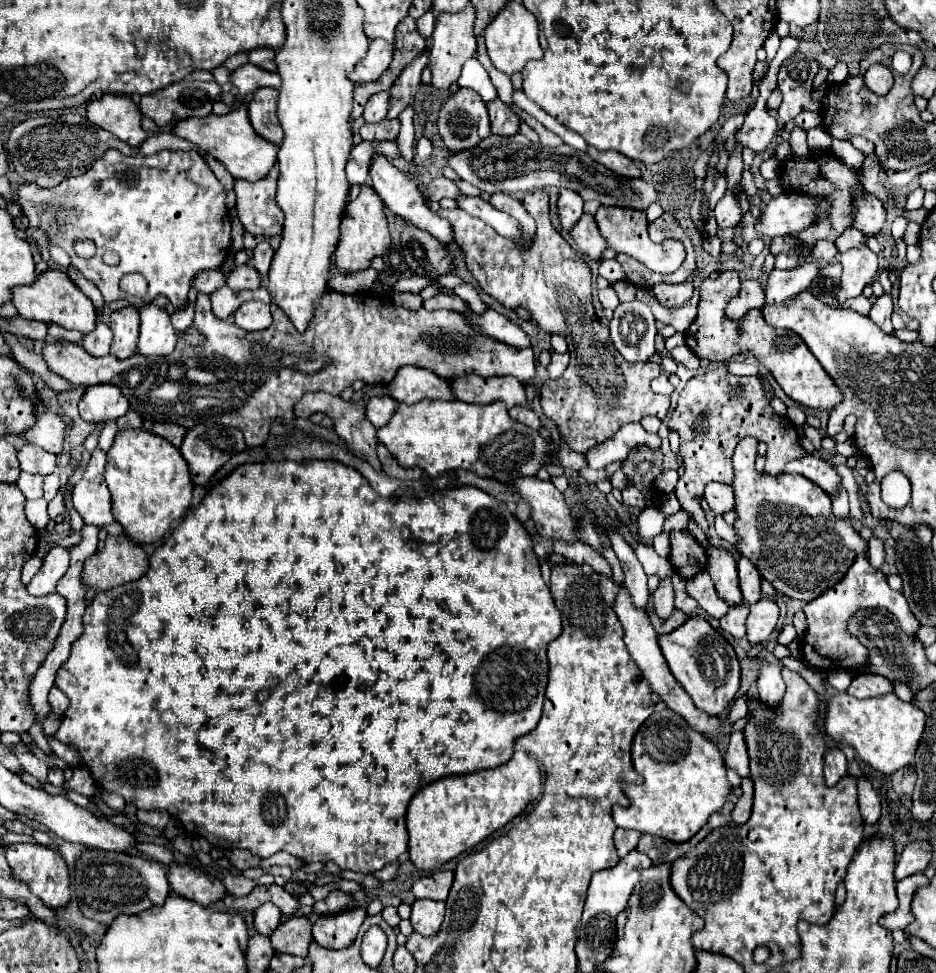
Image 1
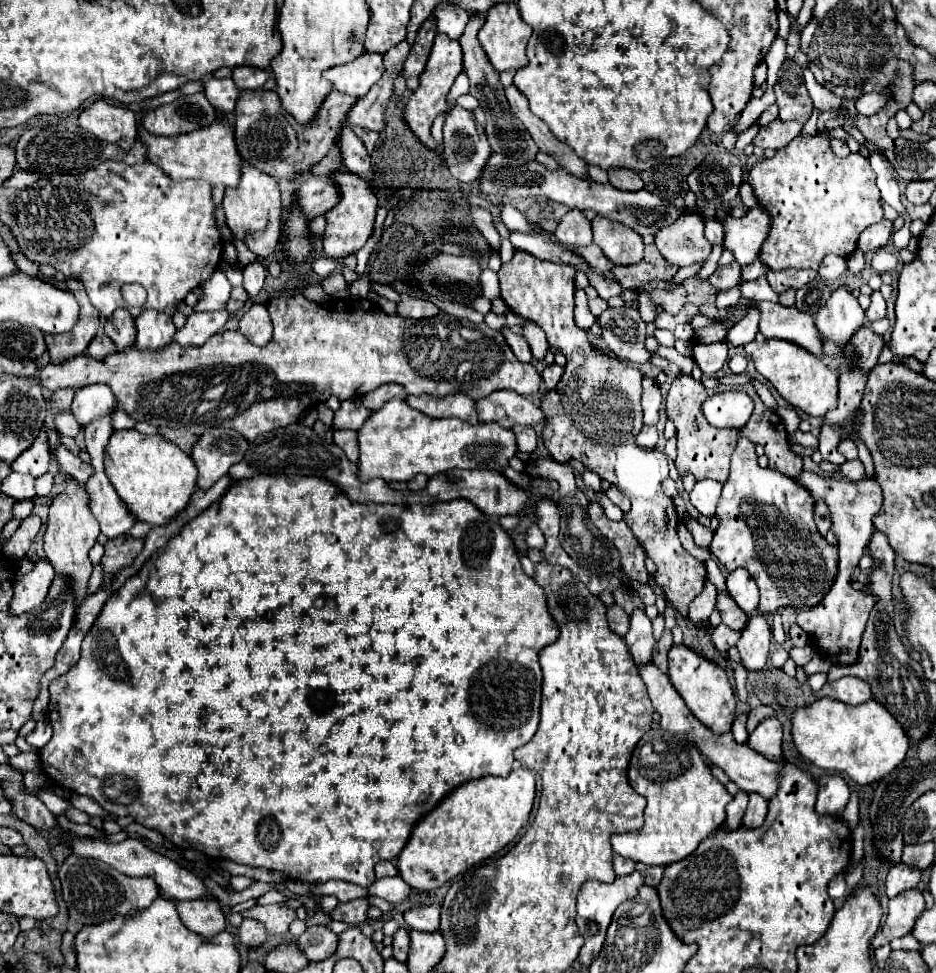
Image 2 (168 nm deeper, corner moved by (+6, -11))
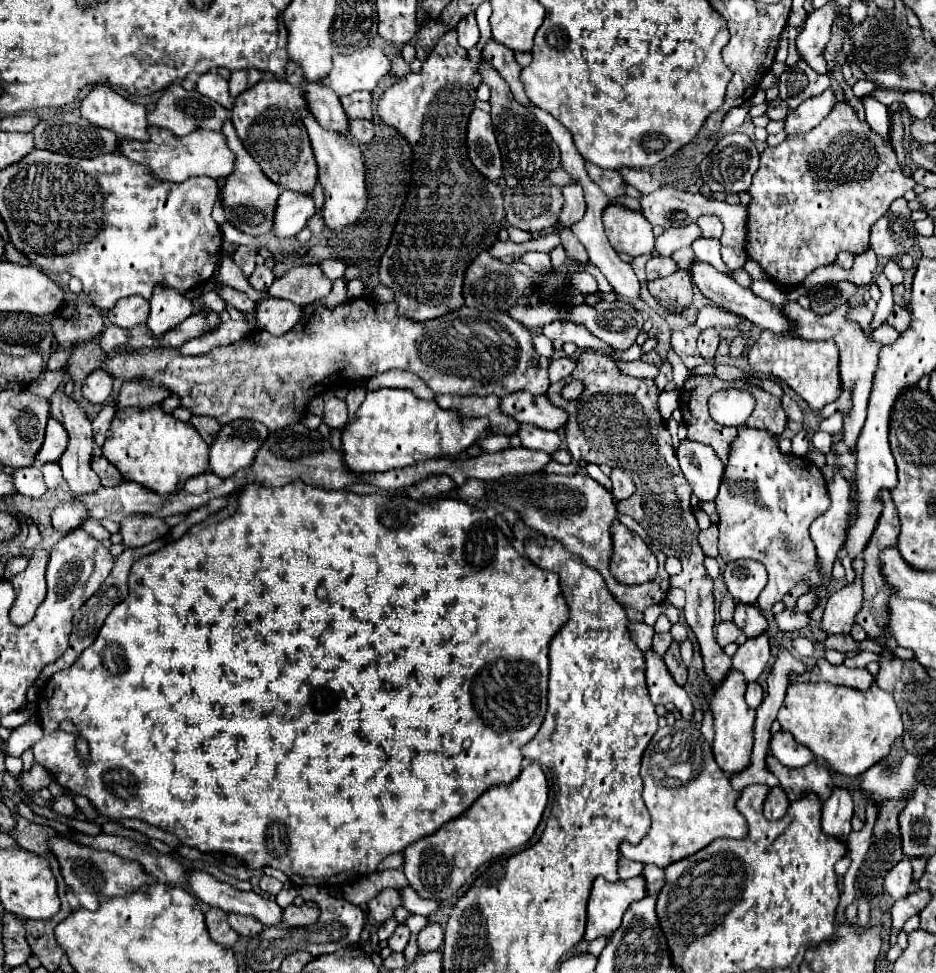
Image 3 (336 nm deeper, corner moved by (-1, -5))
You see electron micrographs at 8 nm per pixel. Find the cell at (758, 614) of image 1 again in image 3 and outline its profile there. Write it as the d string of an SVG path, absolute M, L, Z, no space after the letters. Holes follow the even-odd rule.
M760 635L756 639L748 639L732 657L732 671L740 671L746 681L756 681L764 671L770 659L770 643L768 635Z

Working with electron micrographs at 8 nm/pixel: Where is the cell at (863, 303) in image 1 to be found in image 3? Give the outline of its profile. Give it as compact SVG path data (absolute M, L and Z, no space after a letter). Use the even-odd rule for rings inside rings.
M894 306L892 313L887 318L886 322L892 325L899 333L904 332L910 324L911 312L907 308Z

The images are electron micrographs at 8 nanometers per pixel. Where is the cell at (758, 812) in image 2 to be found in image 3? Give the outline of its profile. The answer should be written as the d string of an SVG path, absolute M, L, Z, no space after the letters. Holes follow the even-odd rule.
M778 785L778 787L774 787L774 789L770 791L770 795L766 797L766 803L764 803L764 815L766 815L770 821L780 819L780 817L786 813L788 805L790 805L790 801L788 801L784 789Z

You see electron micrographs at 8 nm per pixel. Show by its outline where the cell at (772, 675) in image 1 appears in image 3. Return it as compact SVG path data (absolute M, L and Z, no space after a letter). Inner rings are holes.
M780 731L778 735L774 735L774 739L770 741L772 747L772 755L786 767L796 769L802 765L812 763L816 757L808 747L802 747L800 743L794 741L794 737L788 737L788 733Z

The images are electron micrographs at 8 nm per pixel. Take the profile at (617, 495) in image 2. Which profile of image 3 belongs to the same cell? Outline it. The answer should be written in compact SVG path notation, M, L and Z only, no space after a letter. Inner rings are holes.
M612 469L610 473L610 481L612 481L612 495L616 497L616 501L620 499L628 499L636 487L634 487L634 481L630 479L628 473L624 473L622 469Z

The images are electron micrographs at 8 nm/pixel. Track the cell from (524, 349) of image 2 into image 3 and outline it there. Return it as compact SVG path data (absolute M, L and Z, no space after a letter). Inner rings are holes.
M536 335L536 337L534 337L534 345L536 345L536 351L538 351L540 355L552 359L552 355L554 355L554 345L552 345L552 341L550 341L548 337Z

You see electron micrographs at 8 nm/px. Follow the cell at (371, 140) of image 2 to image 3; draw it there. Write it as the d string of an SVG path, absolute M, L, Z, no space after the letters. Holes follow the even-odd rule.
M348 121L348 135L356 143L368 143L374 137L372 121Z

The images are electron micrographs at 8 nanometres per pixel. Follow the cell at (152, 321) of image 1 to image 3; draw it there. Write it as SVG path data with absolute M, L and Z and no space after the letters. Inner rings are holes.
M156 285L150 299L150 317L148 327L154 335L162 335L168 329L176 327L194 313L192 301L168 285Z

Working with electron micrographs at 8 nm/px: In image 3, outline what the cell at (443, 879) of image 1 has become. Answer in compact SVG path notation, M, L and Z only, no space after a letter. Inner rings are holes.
M430 923L424 927L418 935L418 953L430 953L430 951L440 951L444 943L444 933L438 923Z

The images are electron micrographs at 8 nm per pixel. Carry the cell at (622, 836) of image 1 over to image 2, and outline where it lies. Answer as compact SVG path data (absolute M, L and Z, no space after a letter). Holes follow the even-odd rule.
M615 855L615 875L629 875L633 869L635 869L635 861L633 859L627 859L627 857L621 857L621 855Z

